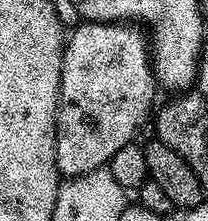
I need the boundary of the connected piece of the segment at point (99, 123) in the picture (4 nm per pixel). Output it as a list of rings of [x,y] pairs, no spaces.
[[[88,22],[73,27],[69,31],[62,48],[62,75],[60,76],[60,96],[58,97],[58,123],[54,129],[54,139],[56,140],[56,164],[59,175],[63,179],[84,176],[93,170],[100,170],[109,167],[112,156],[124,148],[124,144],[135,141],[139,136],[138,129],[146,122],[146,117],[150,114],[150,105],[154,102],[154,90],[156,91],[156,79],[154,77],[154,67],[152,65],[152,50],[148,45],[148,38],[141,34],[143,31],[137,25],[125,22]]]

